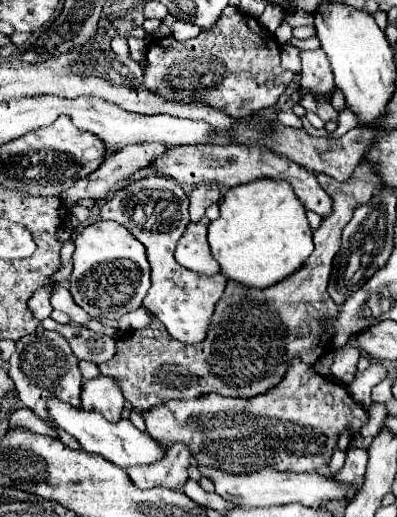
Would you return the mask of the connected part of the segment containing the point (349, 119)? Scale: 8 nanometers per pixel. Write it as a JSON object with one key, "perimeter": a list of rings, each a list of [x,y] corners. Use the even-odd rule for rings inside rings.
{"perimeter":[[[344,109],[344,111],[342,111],[342,123],[338,125],[338,129],[336,129],[334,133],[330,133],[330,137],[340,137],[340,135],[344,135],[346,131],[350,131],[350,129],[352,129],[352,127],[356,127],[356,125],[358,125],[356,115]]]}

